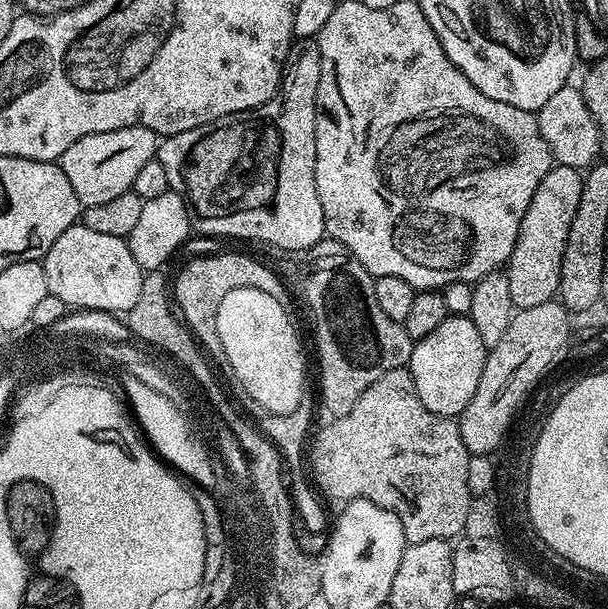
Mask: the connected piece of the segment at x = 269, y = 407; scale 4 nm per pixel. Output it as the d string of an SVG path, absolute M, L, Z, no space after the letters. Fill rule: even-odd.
M241 287L237 291L229 291L225 299L221 299L221 307L217 307L217 332L221 337L221 345L228 356L230 371L235 372L239 385L252 397L255 405L265 407L265 411L285 415L292 413L305 396L303 380L307 377L307 365L303 362L303 345L299 342L299 333L287 314L284 302L271 293L253 287Z

